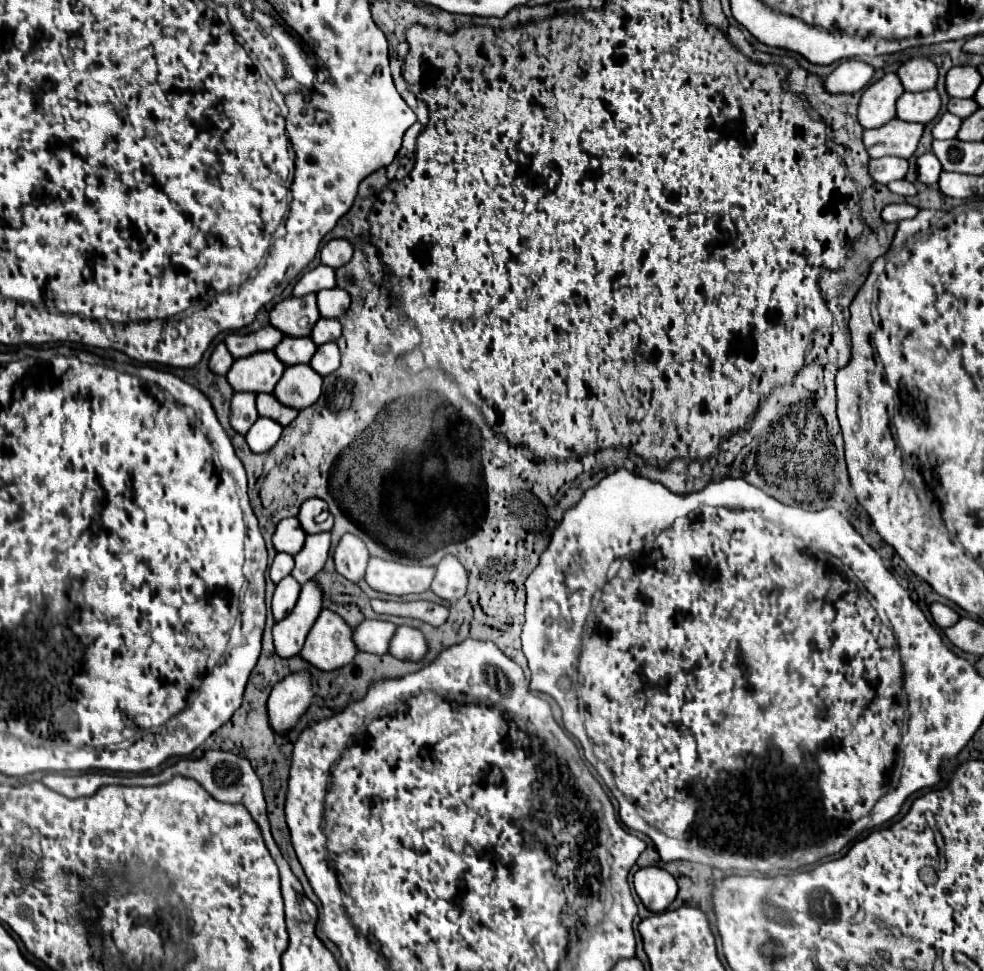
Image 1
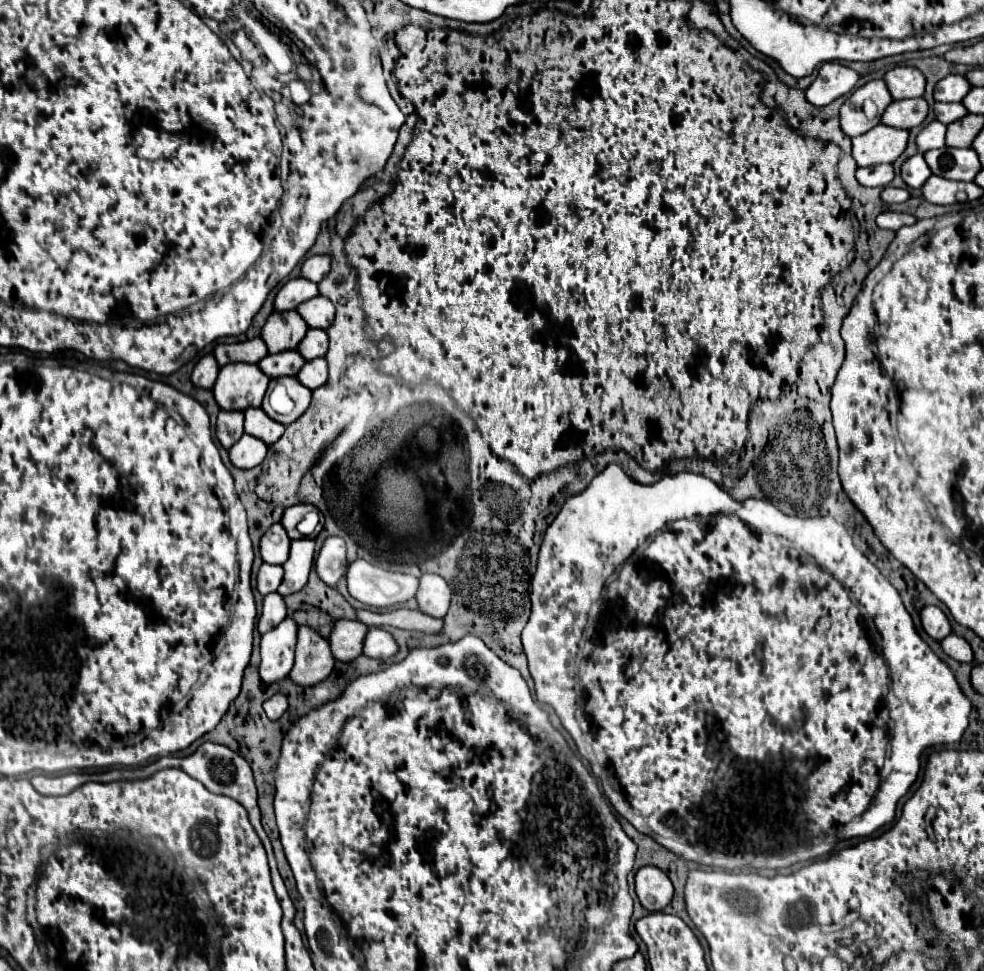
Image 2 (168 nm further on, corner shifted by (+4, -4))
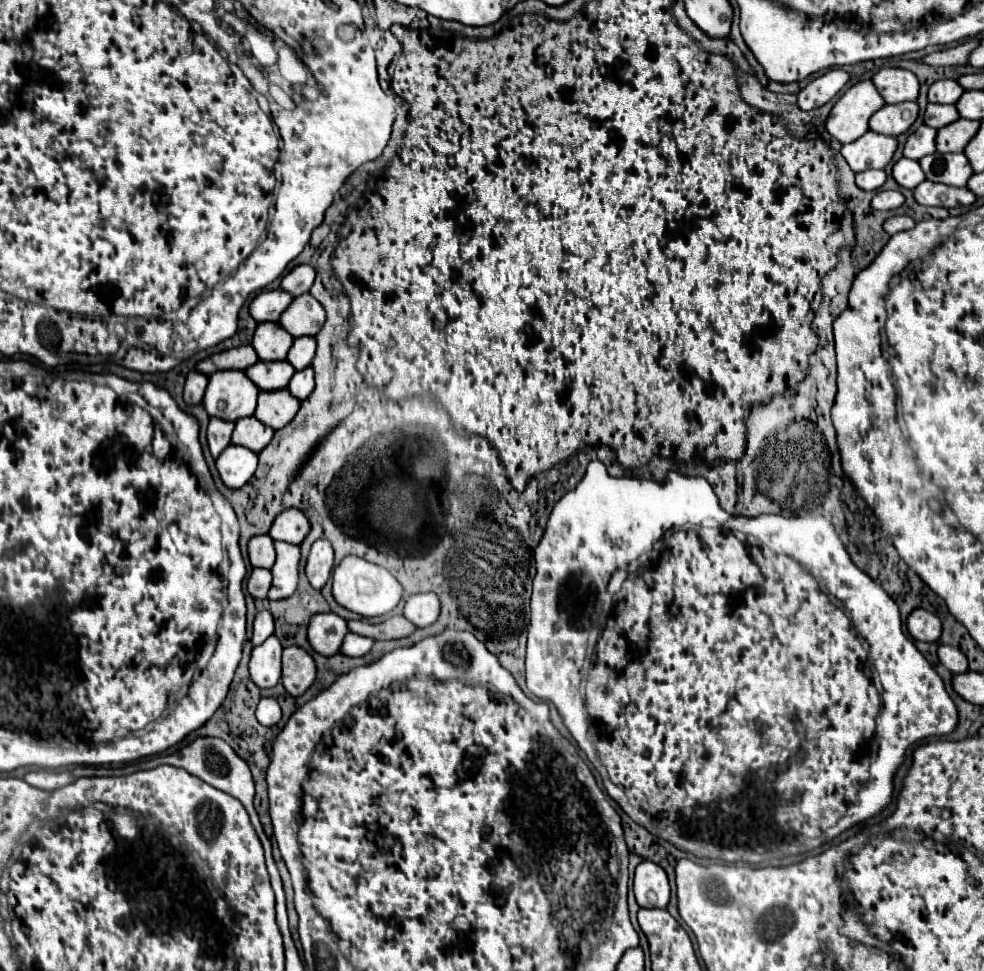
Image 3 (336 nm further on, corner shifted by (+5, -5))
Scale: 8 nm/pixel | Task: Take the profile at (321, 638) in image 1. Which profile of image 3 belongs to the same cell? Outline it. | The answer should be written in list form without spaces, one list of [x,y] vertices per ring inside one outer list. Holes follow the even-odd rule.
[[[286,647],[282,655],[282,683],[292,697],[300,697],[316,679],[316,661],[314,657],[298,647]]]

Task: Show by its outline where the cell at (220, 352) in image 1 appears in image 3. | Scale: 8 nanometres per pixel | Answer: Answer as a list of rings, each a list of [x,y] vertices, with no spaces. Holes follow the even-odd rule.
[[[190,371],[188,377],[186,377],[186,387],[184,387],[184,401],[188,405],[192,403],[200,403],[202,397],[204,397],[204,391],[206,391],[206,385],[208,385],[208,377],[200,371]]]

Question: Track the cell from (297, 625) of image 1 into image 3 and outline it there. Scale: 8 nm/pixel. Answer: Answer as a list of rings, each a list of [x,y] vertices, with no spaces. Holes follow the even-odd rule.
[[[276,635],[268,637],[262,645],[254,647],[250,659],[250,677],[260,687],[274,687],[282,675],[282,645]]]

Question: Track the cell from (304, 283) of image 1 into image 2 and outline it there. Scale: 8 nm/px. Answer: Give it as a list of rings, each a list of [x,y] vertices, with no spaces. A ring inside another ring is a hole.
[[[295,278],[289,280],[275,296],[273,300],[273,310],[275,312],[287,312],[287,310],[295,310],[301,302],[309,300],[311,296],[317,296],[317,284],[305,278]]]

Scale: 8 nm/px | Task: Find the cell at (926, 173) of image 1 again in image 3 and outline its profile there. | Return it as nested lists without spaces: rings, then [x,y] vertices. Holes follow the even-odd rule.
[[[902,157],[894,165],[892,175],[894,175],[896,183],[902,185],[902,187],[906,187],[906,189],[916,189],[922,181],[926,181],[924,171],[920,169],[920,163],[914,161],[914,159],[906,159],[906,157]]]

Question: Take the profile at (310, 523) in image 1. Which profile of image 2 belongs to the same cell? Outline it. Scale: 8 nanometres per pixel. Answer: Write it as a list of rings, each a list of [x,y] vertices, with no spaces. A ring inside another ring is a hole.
[[[295,504],[295,506],[291,506],[291,508],[287,508],[287,510],[283,512],[281,522],[283,522],[283,528],[287,530],[287,536],[289,536],[291,540],[303,538],[303,534],[297,530],[297,522],[299,522],[307,512],[311,512],[311,510],[313,510],[311,504]]]

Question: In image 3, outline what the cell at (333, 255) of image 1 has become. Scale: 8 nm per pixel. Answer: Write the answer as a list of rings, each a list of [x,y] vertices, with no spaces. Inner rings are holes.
[[[298,265],[282,279],[282,289],[292,293],[294,297],[298,297],[298,295],[310,291],[314,277],[316,277],[316,271],[310,265]]]

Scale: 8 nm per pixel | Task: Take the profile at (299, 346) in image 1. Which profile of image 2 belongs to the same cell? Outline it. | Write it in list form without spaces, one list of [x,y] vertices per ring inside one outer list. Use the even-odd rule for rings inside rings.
[[[287,350],[279,354],[269,354],[263,360],[259,360],[259,368],[263,374],[269,378],[279,378],[279,376],[295,376],[301,366],[305,364],[303,356],[297,350]]]

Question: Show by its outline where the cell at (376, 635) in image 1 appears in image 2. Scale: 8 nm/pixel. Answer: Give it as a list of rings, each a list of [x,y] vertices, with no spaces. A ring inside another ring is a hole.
[[[337,620],[333,624],[329,644],[335,660],[351,662],[353,658],[363,654],[363,638],[367,634],[367,626],[359,620]]]

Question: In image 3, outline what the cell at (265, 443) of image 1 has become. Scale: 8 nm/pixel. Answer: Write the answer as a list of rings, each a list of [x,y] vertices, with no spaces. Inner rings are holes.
[[[242,445],[226,447],[216,459],[216,467],[222,481],[232,489],[242,487],[254,475],[256,465],[258,465],[258,453]]]

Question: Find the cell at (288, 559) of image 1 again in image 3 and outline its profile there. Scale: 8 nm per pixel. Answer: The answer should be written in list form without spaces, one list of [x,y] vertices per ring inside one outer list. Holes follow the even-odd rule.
[[[252,569],[252,575],[248,579],[248,593],[254,597],[254,599],[264,599],[270,591],[270,585],[272,585],[272,571],[270,569]]]

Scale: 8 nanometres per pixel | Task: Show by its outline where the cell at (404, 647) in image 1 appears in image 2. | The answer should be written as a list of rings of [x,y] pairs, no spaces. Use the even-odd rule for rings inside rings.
[[[369,628],[367,640],[363,640],[363,654],[377,660],[387,660],[397,652],[397,644],[383,628]]]

